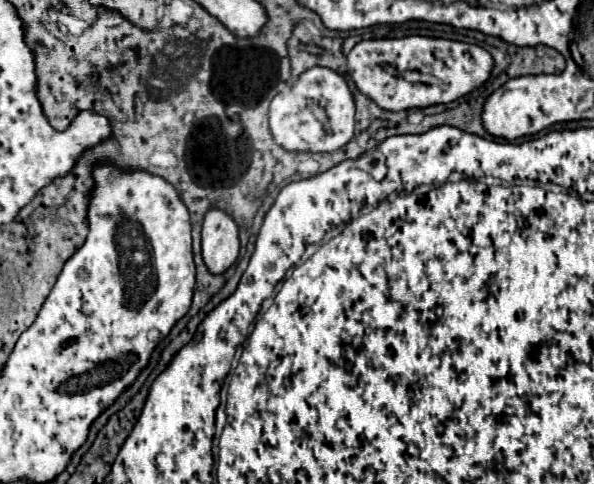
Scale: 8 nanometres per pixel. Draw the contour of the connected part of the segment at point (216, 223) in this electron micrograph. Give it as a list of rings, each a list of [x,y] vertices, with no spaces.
[[[207,210],[201,232],[203,260],[213,274],[225,272],[239,256],[239,228],[223,210]]]

